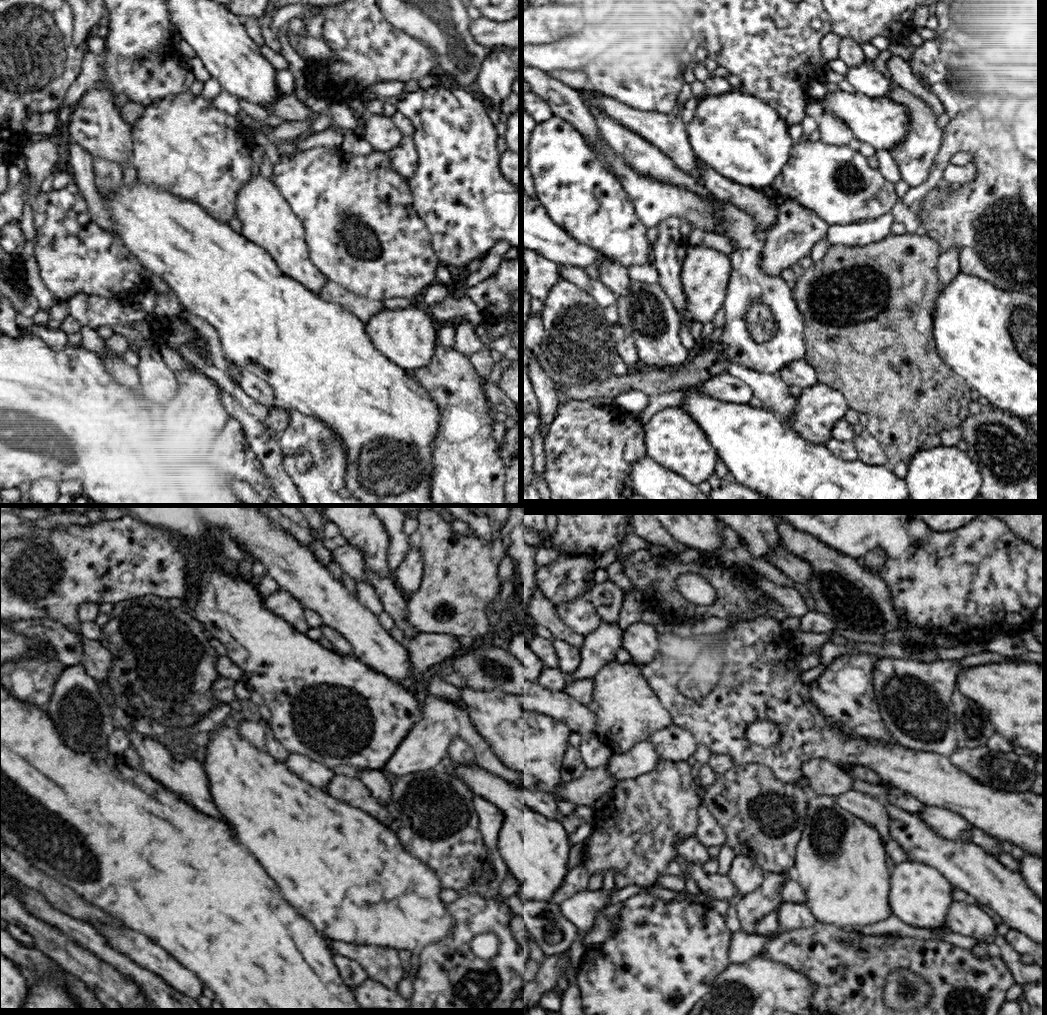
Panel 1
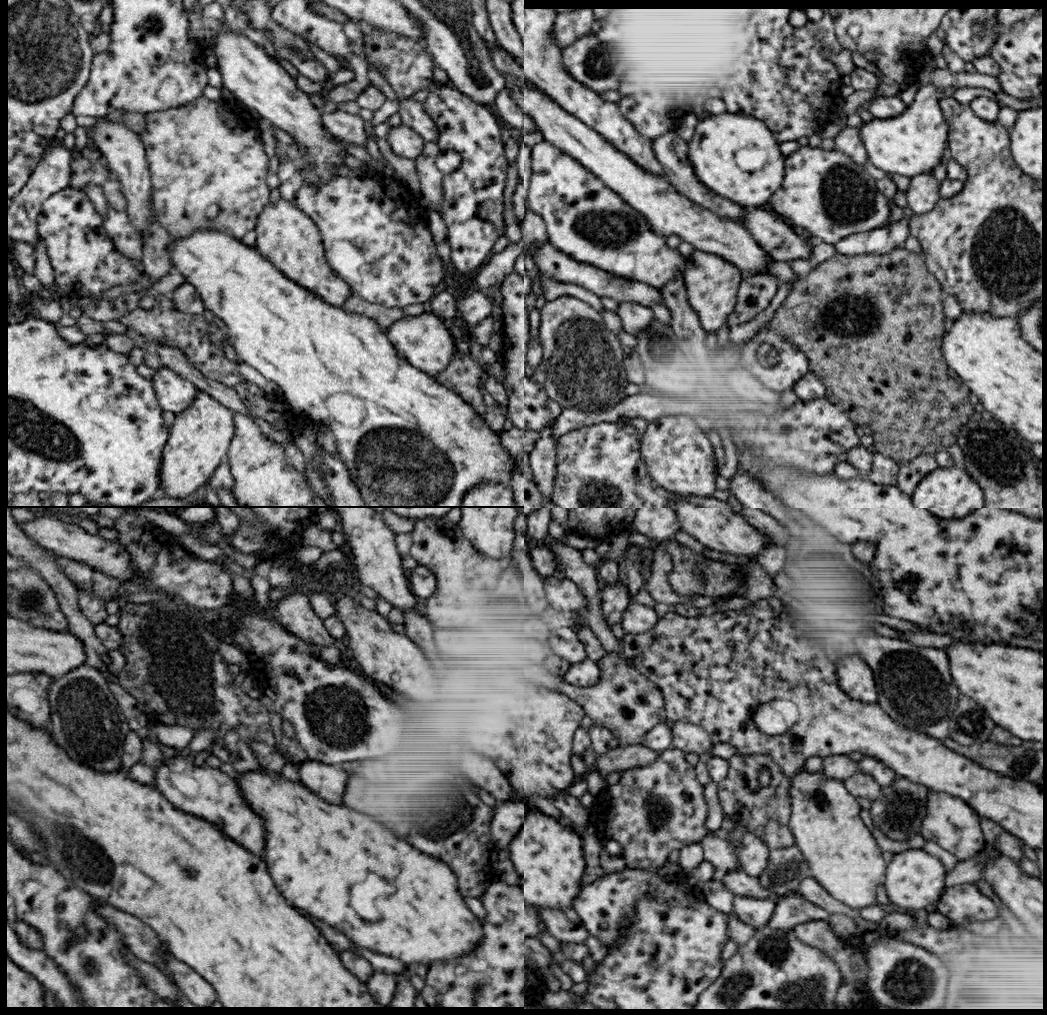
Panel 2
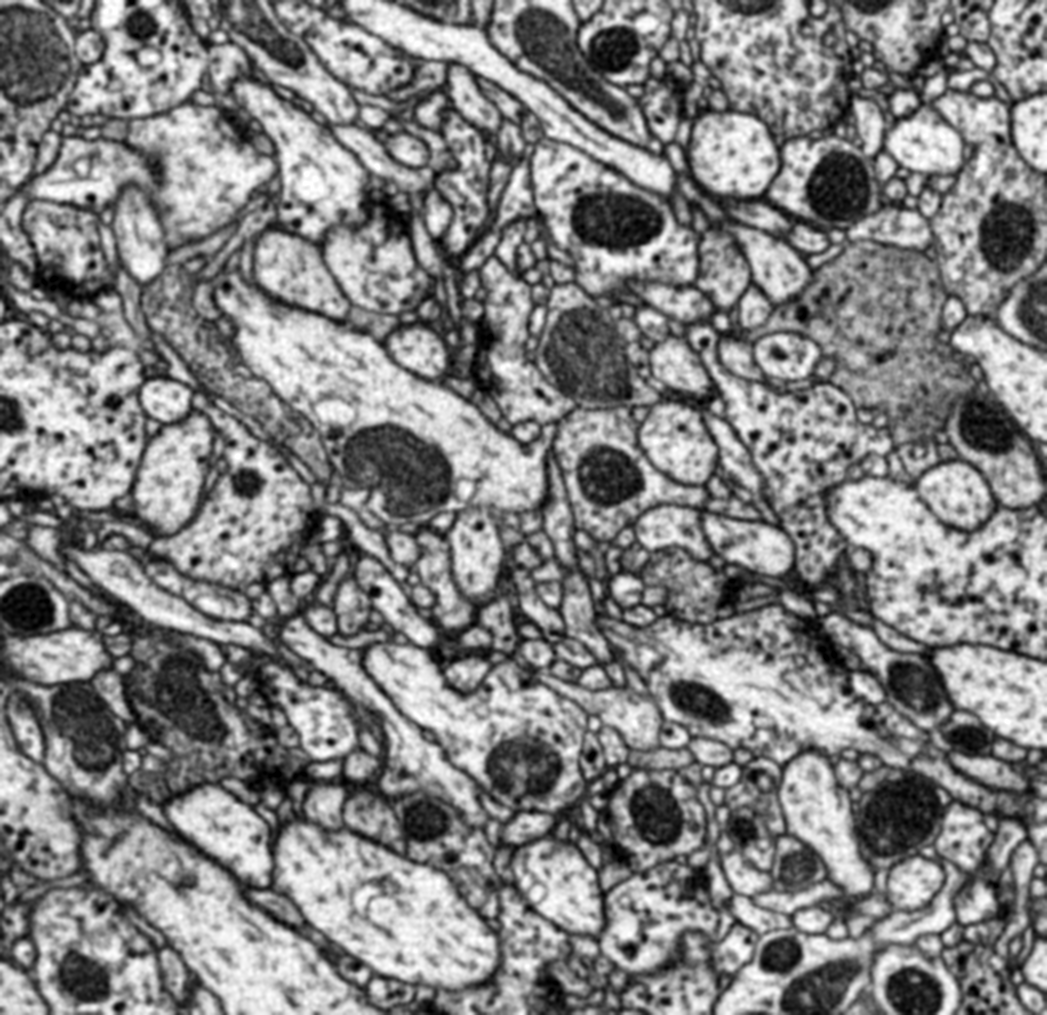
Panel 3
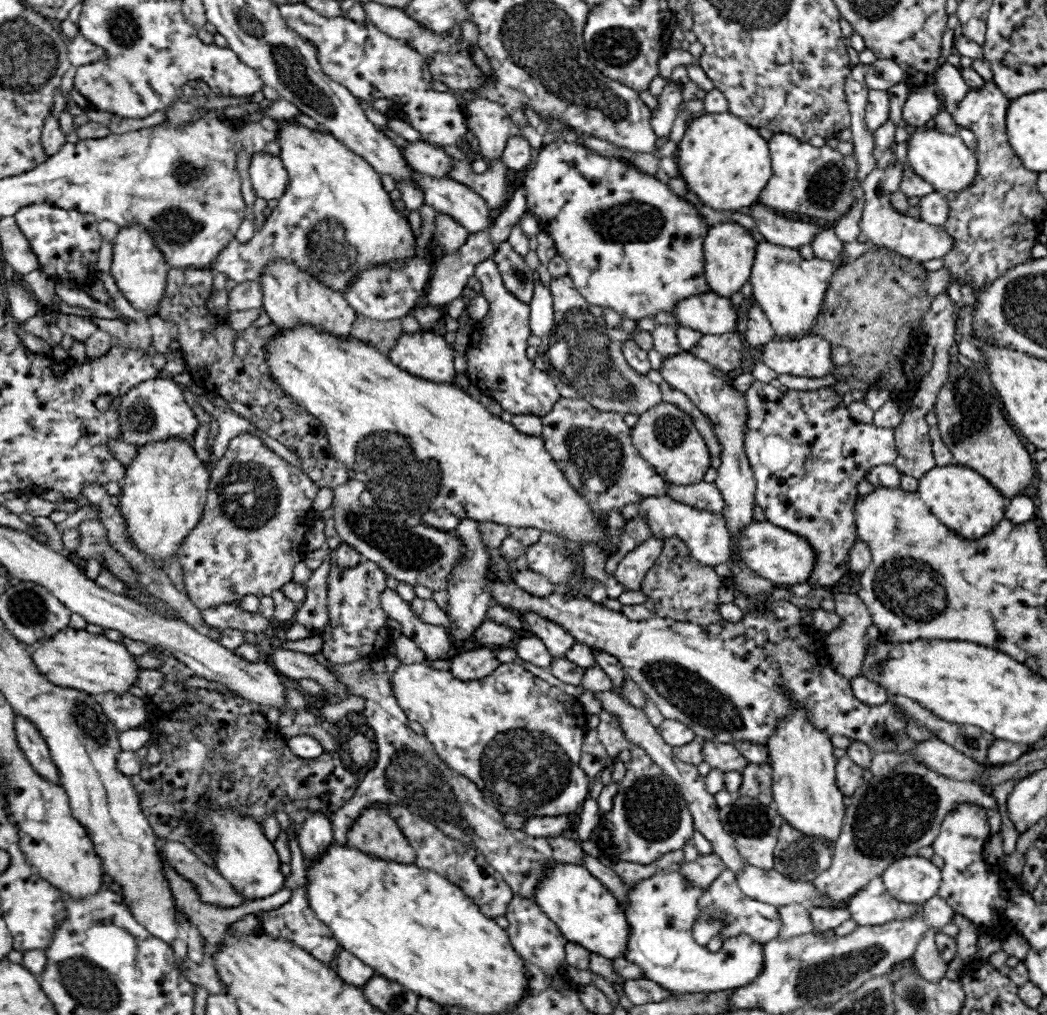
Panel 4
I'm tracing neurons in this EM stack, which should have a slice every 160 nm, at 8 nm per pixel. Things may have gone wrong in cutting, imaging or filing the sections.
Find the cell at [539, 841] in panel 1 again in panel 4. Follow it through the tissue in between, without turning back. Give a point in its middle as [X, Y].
[587, 914]

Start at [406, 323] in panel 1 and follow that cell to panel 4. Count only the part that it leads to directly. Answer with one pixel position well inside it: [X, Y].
[427, 355]

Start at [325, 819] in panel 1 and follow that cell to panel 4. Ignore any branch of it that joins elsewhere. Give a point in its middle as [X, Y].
[411, 925]

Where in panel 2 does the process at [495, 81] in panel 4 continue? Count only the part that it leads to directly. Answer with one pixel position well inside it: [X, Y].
[524, 25]

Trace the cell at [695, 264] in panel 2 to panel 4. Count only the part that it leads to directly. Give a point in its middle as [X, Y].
[728, 251]

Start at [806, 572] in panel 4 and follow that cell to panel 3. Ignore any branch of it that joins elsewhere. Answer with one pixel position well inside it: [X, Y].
[759, 547]

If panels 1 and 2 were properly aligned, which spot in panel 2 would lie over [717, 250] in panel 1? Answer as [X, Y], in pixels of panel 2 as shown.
[721, 268]

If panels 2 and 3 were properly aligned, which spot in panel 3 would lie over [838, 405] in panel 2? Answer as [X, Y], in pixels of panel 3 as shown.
[844, 396]

